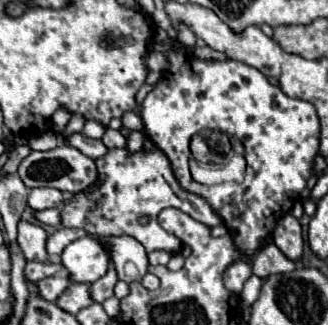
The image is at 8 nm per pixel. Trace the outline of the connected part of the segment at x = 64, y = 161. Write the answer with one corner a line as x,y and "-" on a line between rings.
57,145
55,149
49,149
49,151
31,151
31,155
27,155
21,161
17,173
29,189
33,189
33,187
55,187
59,191
77,193
77,191
83,191
91,183
97,181
95,161
89,159
87,155
83,155
81,151
77,151
75,147
69,147
69,145

